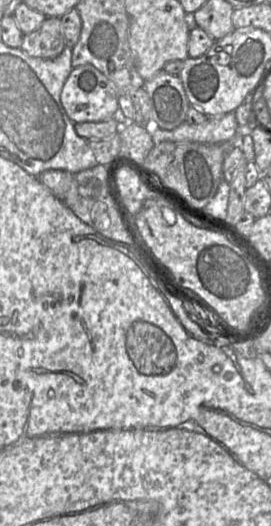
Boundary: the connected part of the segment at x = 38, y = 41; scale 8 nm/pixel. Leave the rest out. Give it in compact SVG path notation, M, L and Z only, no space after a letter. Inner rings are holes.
M47 17L39 29L24 35L20 49L32 57L55 59L66 47L60 19Z

